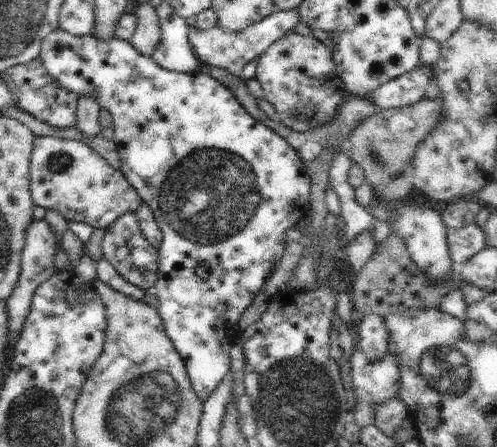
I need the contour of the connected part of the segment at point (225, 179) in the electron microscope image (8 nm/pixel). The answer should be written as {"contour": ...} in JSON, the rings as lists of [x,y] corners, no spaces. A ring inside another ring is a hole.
{"contour":[[[57,28],[50,32],[41,43],[40,57],[47,72],[57,80],[59,86],[65,90],[72,91],[78,96],[95,96],[99,106],[105,108],[113,117],[114,136],[117,154],[121,161],[119,170],[125,175],[129,184],[139,194],[142,202],[152,210],[153,216],[162,230],[162,241],[158,248],[158,269],[157,282],[152,291],[157,295],[159,301],[158,312],[165,325],[165,332],[173,341],[173,346],[185,361],[191,386],[195,394],[199,396],[201,402],[205,402],[225,374],[231,370],[231,360],[229,350],[238,338],[241,337],[236,324],[241,320],[243,312],[251,306],[255,296],[269,278],[273,278],[273,271],[279,268],[281,257],[287,244],[290,241],[286,238],[287,230],[295,227],[301,220],[308,218],[310,212],[310,170],[305,163],[299,159],[298,152],[291,148],[291,145],[280,134],[265,126],[263,122],[257,122],[244,108],[237,102],[232,91],[215,80],[210,74],[204,74],[199,68],[195,72],[177,72],[161,68],[152,56],[139,54],[133,44],[117,37],[109,42],[101,42],[91,35],[75,36],[70,32]]]}

